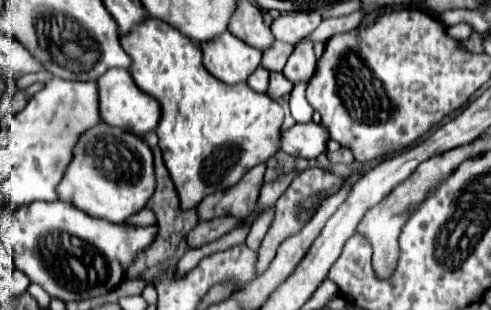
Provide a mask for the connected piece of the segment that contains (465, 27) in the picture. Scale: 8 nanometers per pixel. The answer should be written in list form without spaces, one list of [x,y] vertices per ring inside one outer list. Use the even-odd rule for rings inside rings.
[[[458,23],[454,27],[448,27],[448,31],[450,31],[450,37],[454,37],[458,41],[468,41],[474,33],[474,29],[468,23]]]

